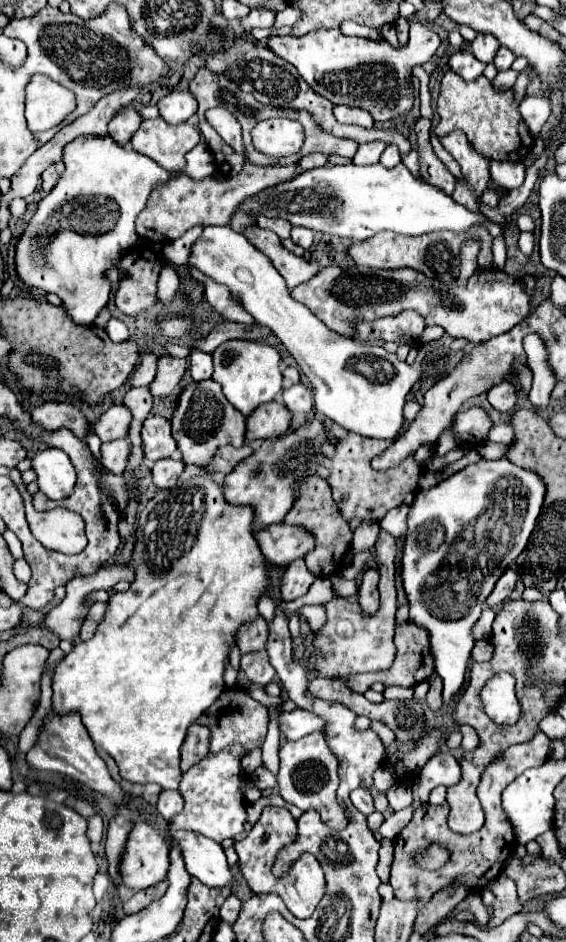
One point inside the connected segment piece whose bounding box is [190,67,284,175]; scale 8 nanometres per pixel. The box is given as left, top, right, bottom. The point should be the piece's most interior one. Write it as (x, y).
(211, 89)

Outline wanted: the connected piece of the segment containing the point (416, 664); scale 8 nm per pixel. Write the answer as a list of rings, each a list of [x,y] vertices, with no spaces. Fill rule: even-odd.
[[[408,621],[408,623],[400,623],[396,627],[396,645],[398,645],[398,653],[394,659],[394,665],[386,671],[374,671],[374,673],[362,673],[362,675],[348,675],[346,679],[342,679],[342,683],[346,683],[352,691],[358,693],[366,693],[368,687],[374,681],[380,681],[384,685],[400,685],[400,687],[414,687],[416,683],[424,681],[426,677],[430,677],[434,673],[434,657],[430,653],[430,635],[424,627]],[[424,659],[428,659],[428,671],[426,671],[426,663]]]

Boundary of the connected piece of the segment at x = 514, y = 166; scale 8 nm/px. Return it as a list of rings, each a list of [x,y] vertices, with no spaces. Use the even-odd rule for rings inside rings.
[[[490,161],[490,179],[504,187],[504,189],[514,189],[524,181],[524,163],[502,163],[502,161]]]

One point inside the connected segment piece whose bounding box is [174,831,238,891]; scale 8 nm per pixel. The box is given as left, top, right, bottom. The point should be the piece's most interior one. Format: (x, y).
(204, 858)

